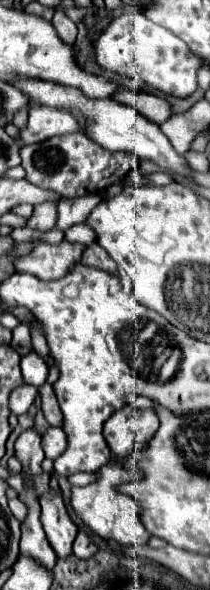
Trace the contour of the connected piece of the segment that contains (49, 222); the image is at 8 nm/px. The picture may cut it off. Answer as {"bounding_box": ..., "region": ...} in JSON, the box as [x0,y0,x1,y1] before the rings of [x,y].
{"bounding_box":[26,202,58,232],"region":[[[48,202],[48,204],[36,204],[34,206],[34,214],[28,218],[26,226],[38,232],[48,232],[56,226],[56,206],[58,202]]]}

